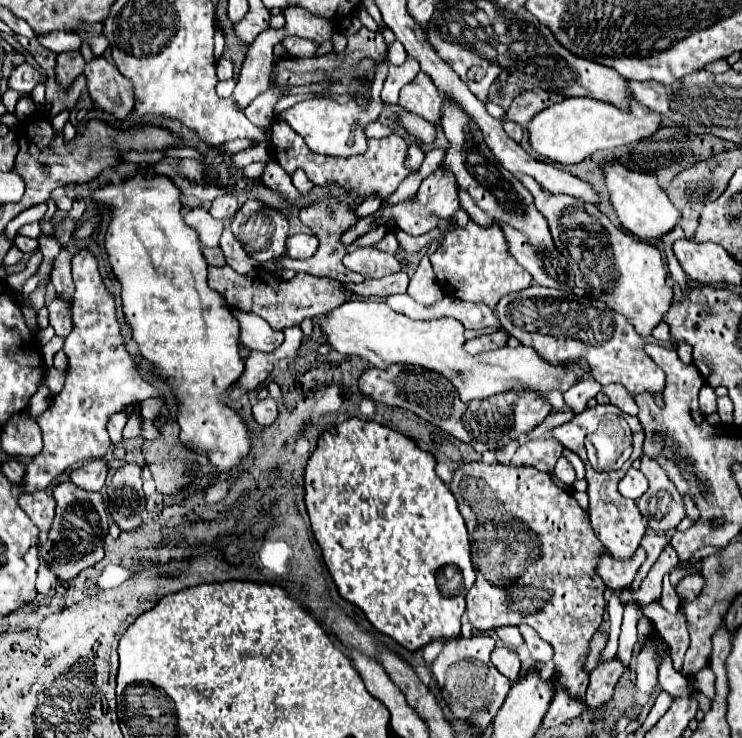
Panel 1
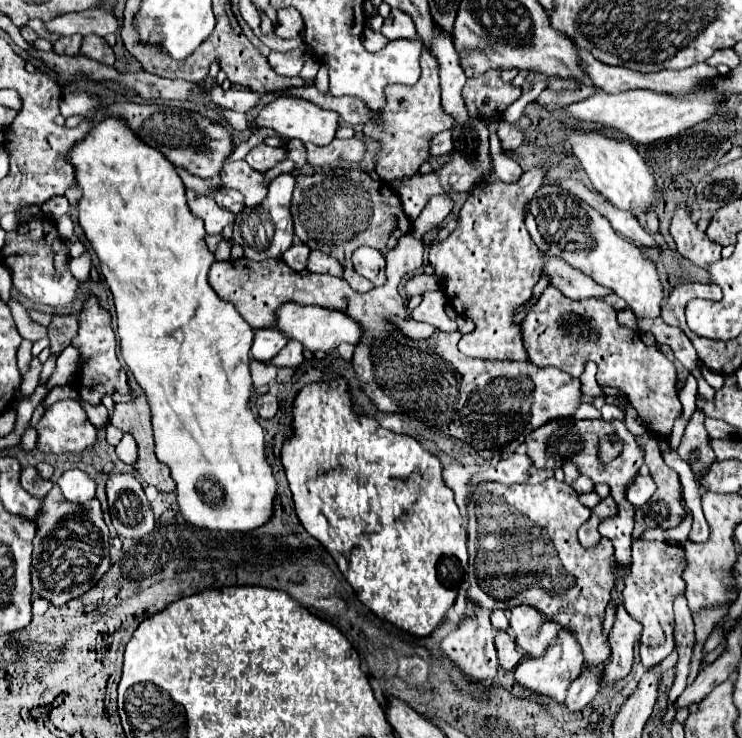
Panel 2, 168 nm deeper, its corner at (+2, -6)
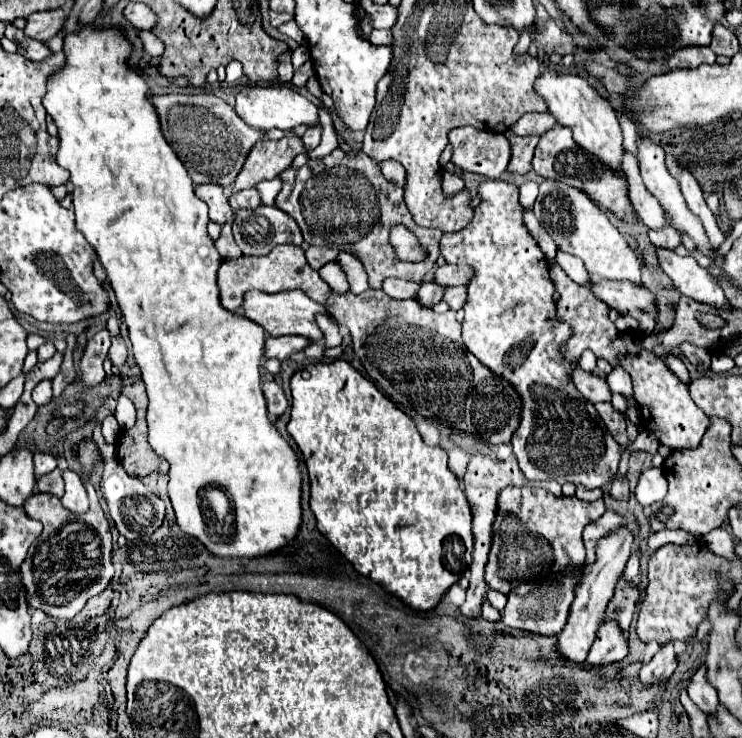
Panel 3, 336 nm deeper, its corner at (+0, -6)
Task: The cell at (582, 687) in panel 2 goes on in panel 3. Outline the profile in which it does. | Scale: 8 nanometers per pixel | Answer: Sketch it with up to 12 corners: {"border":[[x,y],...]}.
{"border":[[605,623],[585,659],[591,667],[617,663],[627,641],[615,623]]}

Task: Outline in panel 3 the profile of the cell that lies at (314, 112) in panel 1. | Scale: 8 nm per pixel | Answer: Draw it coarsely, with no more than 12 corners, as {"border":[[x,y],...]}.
{"border":[[243,87],[237,115],[255,129],[319,123],[293,87]]}

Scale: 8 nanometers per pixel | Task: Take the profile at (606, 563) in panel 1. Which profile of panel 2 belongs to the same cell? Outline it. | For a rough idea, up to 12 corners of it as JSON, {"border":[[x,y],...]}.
{"border":[[633,539],[623,589],[641,623],[641,661],[675,649],[673,601],[685,593],[681,545]]}

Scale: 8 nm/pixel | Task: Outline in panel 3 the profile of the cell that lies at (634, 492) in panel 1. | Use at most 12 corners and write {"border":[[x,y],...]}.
{"border":[[663,469],[641,473],[637,501],[653,505],[667,495]]}

